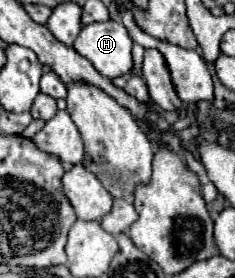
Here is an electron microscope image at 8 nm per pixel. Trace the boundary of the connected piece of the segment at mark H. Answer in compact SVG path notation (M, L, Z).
M108 20L84 26L74 48L106 78L122 76L132 68L132 40L122 22Z

